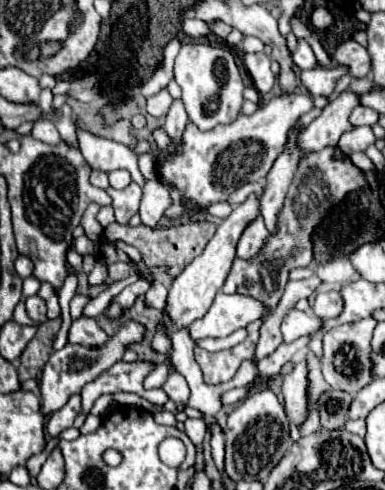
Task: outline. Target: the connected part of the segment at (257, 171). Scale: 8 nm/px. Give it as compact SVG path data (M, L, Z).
M310 92L286 94L286 96L276 96L270 102L262 104L252 116L240 114L234 122L220 124L208 132L202 132L192 122L188 122L182 134L182 142L176 146L178 150L176 154L168 152L172 138L166 134L166 130L156 128L152 132L152 138L156 142L158 160L160 160L158 180L168 188L172 198L172 206L164 212L164 216L180 218L188 214L186 208L188 200L196 202L196 206L192 208L198 214L206 214L202 206L226 202L228 196L242 184L262 182L270 172L276 156L282 152L288 130L312 106L314 106L314 98Z

